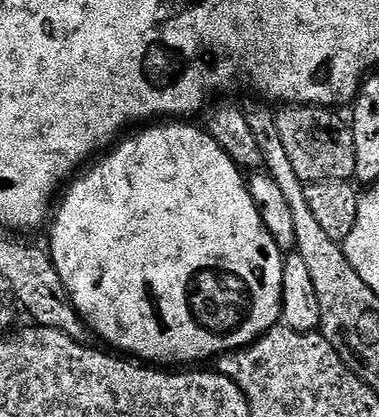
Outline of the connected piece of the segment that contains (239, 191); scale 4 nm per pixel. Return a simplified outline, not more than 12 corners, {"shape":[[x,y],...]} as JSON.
{"shape":[[156,121],[55,204],[52,264],[152,365],[281,322],[286,258],[207,130]]}

